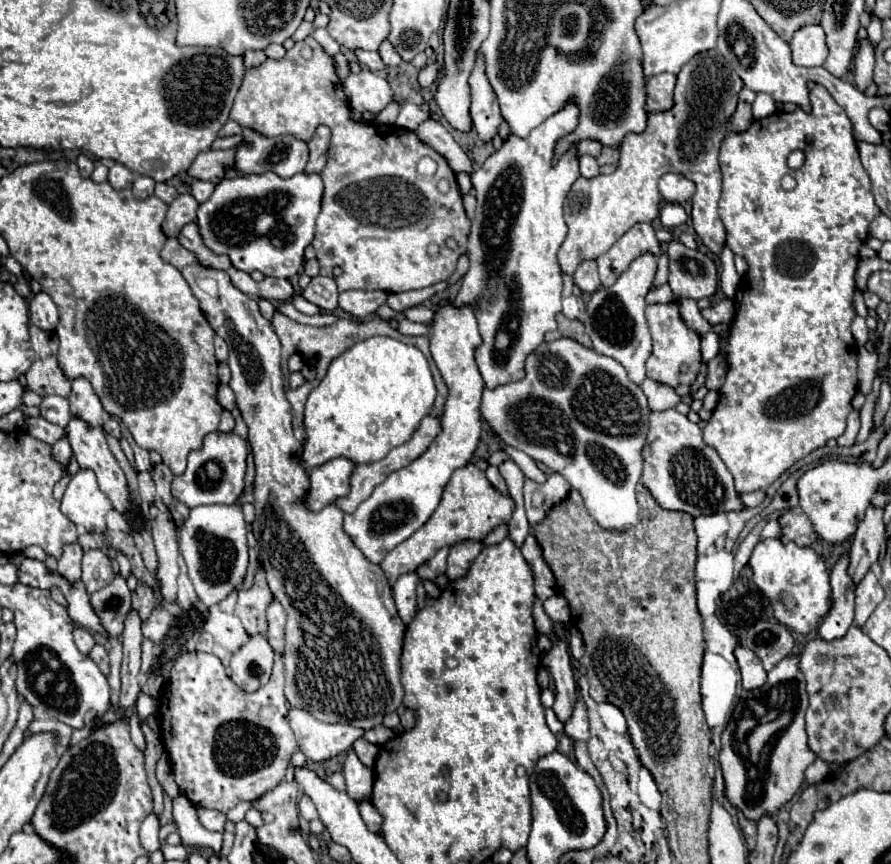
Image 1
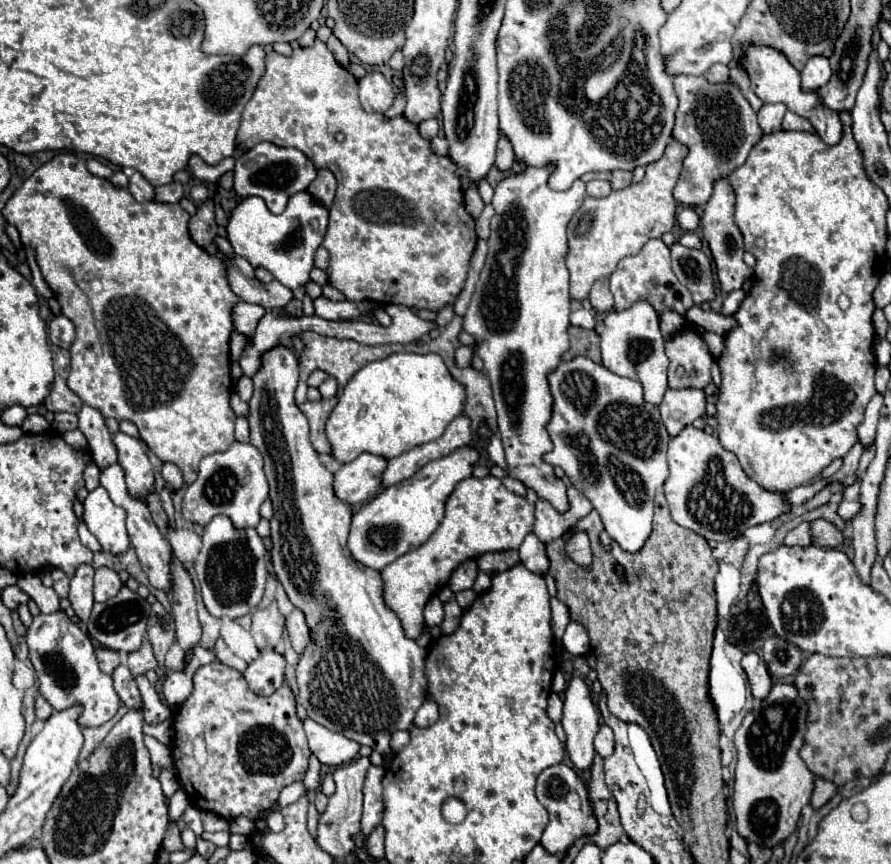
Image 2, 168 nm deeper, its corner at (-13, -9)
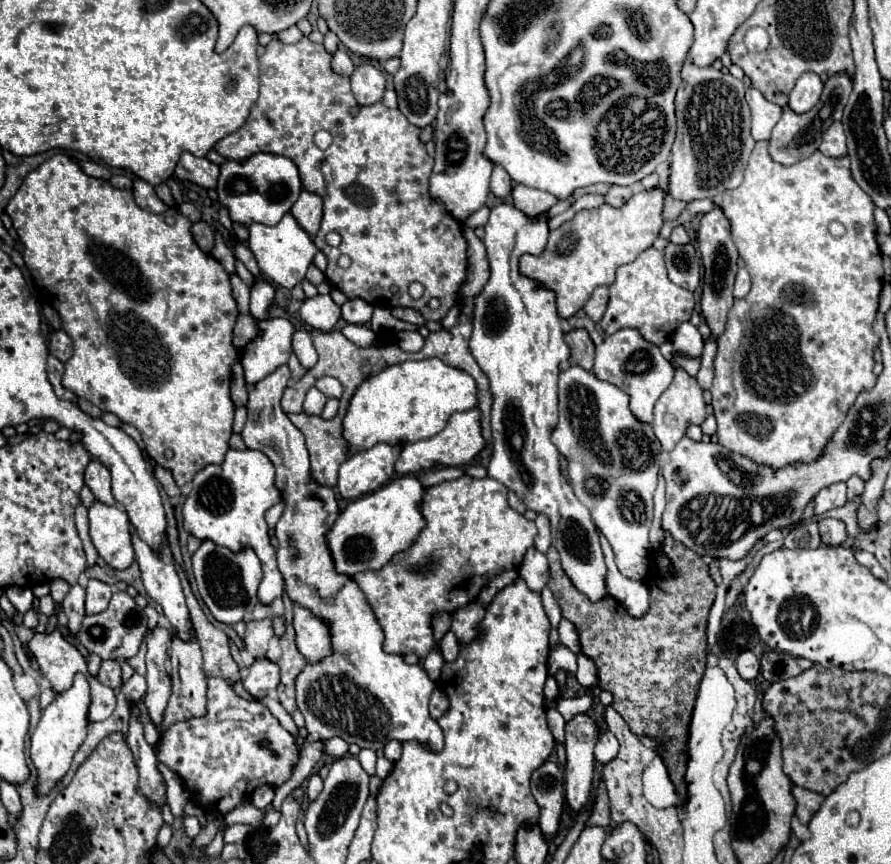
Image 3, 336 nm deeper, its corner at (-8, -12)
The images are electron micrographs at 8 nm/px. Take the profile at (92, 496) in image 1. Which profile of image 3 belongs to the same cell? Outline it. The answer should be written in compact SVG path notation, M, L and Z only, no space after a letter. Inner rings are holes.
M98 500L88 510L90 518L90 538L98 554L108 566L124 570L134 560L134 550L130 542L130 520L118 506L106 506Z

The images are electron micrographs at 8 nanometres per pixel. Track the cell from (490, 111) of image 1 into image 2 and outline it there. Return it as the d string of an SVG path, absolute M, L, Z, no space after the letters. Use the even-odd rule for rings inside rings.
M501 135L499 137L499 143L497 143L497 169L499 171L509 171L513 167L513 161L515 161L515 155L513 155L513 147L509 147L509 141Z

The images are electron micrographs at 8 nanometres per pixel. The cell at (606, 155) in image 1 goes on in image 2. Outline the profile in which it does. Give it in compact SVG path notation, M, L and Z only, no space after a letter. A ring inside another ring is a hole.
M613 171L613 179L611 179L611 187L613 189L623 189L627 185L631 185L633 175L629 171Z

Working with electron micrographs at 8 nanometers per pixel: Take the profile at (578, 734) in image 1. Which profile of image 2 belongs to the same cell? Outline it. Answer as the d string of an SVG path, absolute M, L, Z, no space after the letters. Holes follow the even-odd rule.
M601 725L597 737L595 737L595 751L601 757L609 757L615 751L615 741L613 741L613 731L607 725Z

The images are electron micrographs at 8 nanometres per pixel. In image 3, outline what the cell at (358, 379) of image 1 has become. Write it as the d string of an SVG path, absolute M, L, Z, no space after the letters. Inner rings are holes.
M428 358L418 362L406 360L384 368L380 374L370 376L358 386L342 422L342 436L348 444L348 452L368 450L378 442L386 442L390 446L410 444L410 442L432 438L434 434L444 430L452 412L464 412L474 406L476 406L476 382L466 372L446 366L440 358Z

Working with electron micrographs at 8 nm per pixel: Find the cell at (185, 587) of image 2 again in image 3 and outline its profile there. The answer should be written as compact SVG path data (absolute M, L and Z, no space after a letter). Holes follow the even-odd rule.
M172 638L170 662L172 662L172 672L170 672L172 696L168 700L168 710L164 710L164 722L160 724L160 732L168 730L174 722L206 714L206 676L202 670L202 652L198 640L192 638L192 642L180 642L180 638Z

